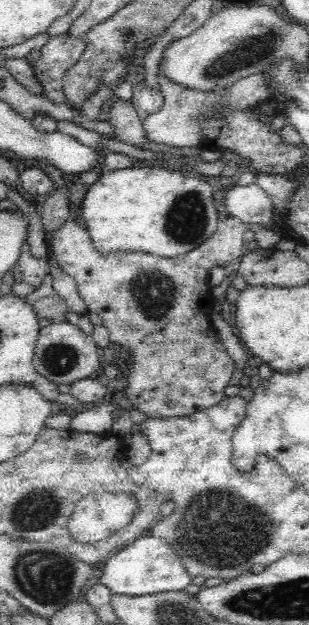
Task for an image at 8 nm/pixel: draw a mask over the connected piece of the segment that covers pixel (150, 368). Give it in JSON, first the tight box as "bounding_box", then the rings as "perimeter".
{"bounding_box":[48,217,249,418],"perimeter":[[[71,217],[54,231],[54,237],[48,241],[48,251],[52,251],[53,258],[62,271],[74,278],[87,311],[101,317],[102,325],[108,329],[110,343],[131,351],[128,386],[123,396],[147,418],[187,416],[204,411],[225,398],[224,389],[228,387],[236,368],[210,321],[216,299],[212,295],[208,275],[214,267],[239,261],[246,251],[244,233],[248,229],[249,224],[246,222],[226,217],[197,249],[174,258],[142,252],[100,254],[87,230],[80,228]]]}

